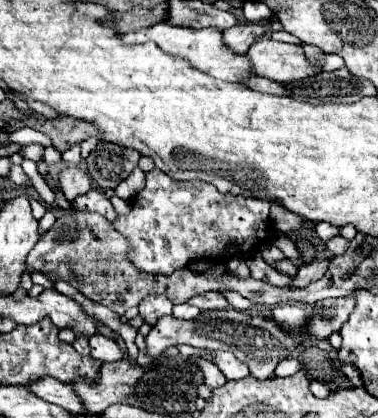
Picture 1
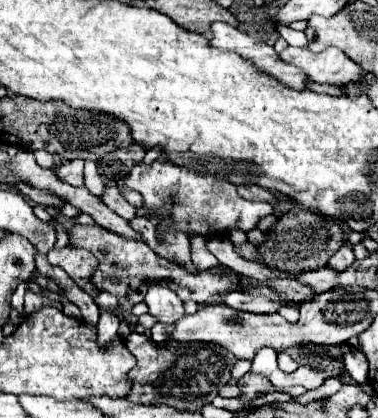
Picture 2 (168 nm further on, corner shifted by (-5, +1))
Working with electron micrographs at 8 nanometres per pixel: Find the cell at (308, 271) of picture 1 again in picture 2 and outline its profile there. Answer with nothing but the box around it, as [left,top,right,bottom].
[328,244,354,270]

